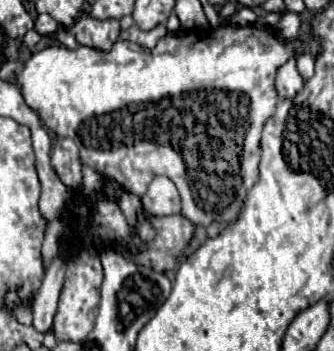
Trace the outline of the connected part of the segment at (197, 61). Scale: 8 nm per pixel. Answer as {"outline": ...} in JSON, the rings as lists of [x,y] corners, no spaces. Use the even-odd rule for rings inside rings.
{"outline":[[[224,25],[218,29],[206,29],[206,31],[188,31],[188,33],[180,33],[180,35],[166,35],[158,41],[158,45],[154,49],[144,49],[136,43],[130,41],[116,41],[112,45],[112,49],[108,53],[90,49],[90,47],[78,47],[74,51],[62,47],[62,45],[52,45],[46,47],[38,53],[34,53],[28,63],[24,65],[24,71],[18,73],[18,87],[22,89],[22,95],[26,99],[26,105],[32,107],[42,123],[54,131],[58,137],[70,137],[78,149],[80,149],[80,161],[82,165],[88,165],[92,169],[96,169],[102,177],[114,179],[122,189],[136,193],[136,195],[144,195],[150,181],[156,175],[166,175],[170,181],[174,181],[180,199],[182,199],[182,215],[186,219],[190,219],[194,225],[210,225],[212,221],[230,221],[238,217],[238,211],[242,209],[244,197],[248,193],[248,189],[256,183],[258,179],[258,161],[260,161],[260,133],[262,133],[262,125],[266,123],[268,117],[272,117],[276,101],[278,101],[278,93],[274,89],[274,77],[276,77],[276,69],[280,65],[284,65],[290,57],[296,57],[298,51],[302,49],[300,41],[284,41],[280,37],[276,37],[270,29],[256,29],[256,27],[236,27],[236,25]],[[118,111],[120,111],[120,147],[118,147]]]}

